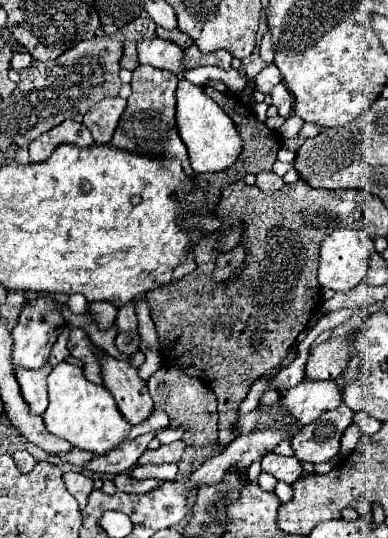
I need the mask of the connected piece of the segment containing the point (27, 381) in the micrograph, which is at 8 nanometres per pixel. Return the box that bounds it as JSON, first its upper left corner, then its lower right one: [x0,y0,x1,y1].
[17,366,53,416]

